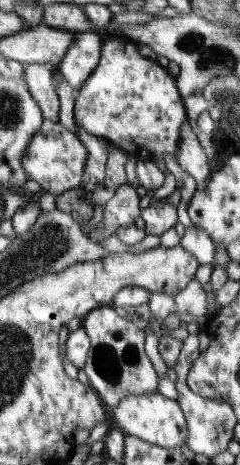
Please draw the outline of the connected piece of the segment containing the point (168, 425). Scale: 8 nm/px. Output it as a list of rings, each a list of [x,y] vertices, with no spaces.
[[[146,393],[129,396],[112,410],[115,422],[126,435],[137,437],[161,448],[178,448],[186,444],[189,423],[185,412],[174,399],[166,398],[159,393]]]

